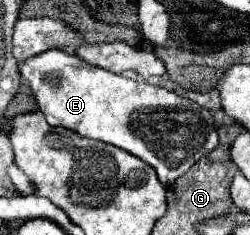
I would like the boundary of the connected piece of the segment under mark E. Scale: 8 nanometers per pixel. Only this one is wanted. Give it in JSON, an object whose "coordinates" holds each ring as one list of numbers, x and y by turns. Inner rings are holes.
{"coordinates":[[48,50,20,62,18,68,50,126,62,126,84,138,114,144,150,162,166,186,168,182,173,185,198,158,218,146,218,128,210,110,166,88,86,64,82,58,64,50]]}

